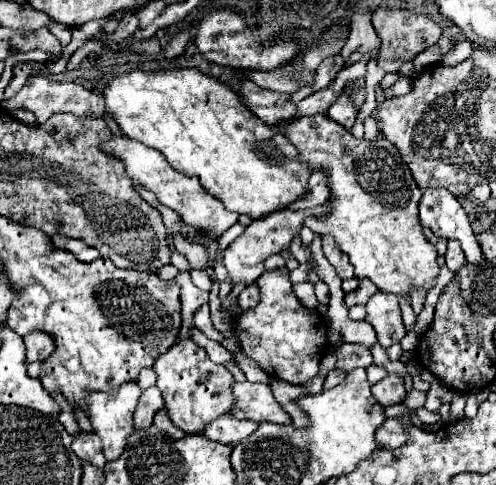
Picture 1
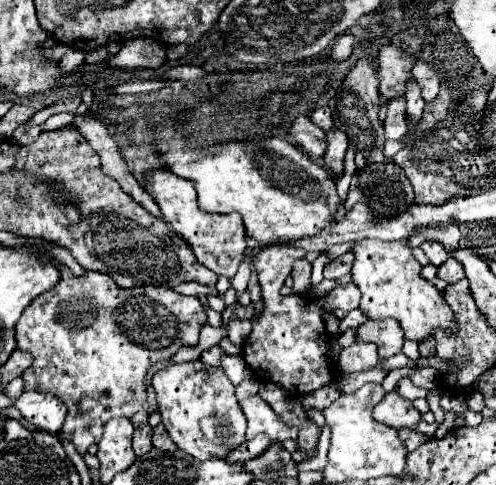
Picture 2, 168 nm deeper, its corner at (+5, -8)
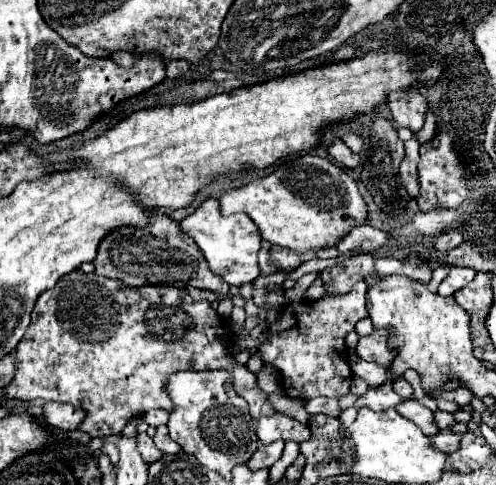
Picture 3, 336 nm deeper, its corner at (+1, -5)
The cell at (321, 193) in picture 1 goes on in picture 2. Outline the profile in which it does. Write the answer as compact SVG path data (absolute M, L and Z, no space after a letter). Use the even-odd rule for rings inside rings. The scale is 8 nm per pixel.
M340 130L328 132L328 152L324 156L324 162L328 164L328 168L332 168L334 174L340 174L344 168L342 160L344 160L346 148L348 148L348 138L344 132Z

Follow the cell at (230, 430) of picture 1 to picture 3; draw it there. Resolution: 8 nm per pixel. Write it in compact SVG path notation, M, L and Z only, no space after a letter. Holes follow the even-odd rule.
M278 439L278 441L272 441L270 445L260 445L254 455L250 457L250 461L246 463L246 467L250 469L264 469L264 467L272 467L280 457L282 457L282 451L284 451L284 441Z

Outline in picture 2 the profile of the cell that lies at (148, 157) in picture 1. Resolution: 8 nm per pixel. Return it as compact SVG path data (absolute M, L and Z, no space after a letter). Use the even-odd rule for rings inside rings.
M164 170L150 172L150 174L146 174L146 180L148 180L148 194L160 206L164 220L190 244L198 262L202 266L206 266L208 270L212 270L214 274L226 276L228 280L232 280L236 276L238 264L242 262L242 256L246 252L246 230L242 228L242 216L238 216L238 212L226 214L226 216L202 212L196 202L194 184L190 180L174 176L172 172L164 172ZM222 250L224 250L224 266L218 264L218 262L222 262Z

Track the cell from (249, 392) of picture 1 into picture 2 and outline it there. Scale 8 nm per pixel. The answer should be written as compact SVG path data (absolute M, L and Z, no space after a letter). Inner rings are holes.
M260 396L244 398L240 402L240 406L248 420L248 430L246 430L248 440L252 440L256 434L266 434L276 442L284 442L288 438L290 440L298 438L298 428L284 424L280 420L280 416L276 412L272 412L272 408Z

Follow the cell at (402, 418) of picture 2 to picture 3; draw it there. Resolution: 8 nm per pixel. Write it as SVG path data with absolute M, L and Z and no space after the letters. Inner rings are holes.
M406 399L406 401L398 403L394 409L396 409L402 417L410 419L412 423L416 423L416 425L422 429L424 435L430 435L430 433L436 433L436 431L438 431L436 423L434 423L432 411L430 411L428 407L424 407L422 403L418 403L416 399Z

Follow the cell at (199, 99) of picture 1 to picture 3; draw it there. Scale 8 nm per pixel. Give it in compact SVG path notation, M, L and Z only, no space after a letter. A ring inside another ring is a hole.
M312 153L284 161L270 175L228 189L218 197L218 203L222 215L242 211L256 223L262 239L272 245L286 245L298 253L332 247L354 225L362 225L366 219L366 205L356 181L340 165Z

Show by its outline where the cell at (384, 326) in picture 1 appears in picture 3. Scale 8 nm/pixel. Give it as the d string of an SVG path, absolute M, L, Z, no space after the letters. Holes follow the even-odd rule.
M384 327L384 329L374 329L374 333L370 333L366 337L360 337L356 355L360 359L374 361L374 363L388 367L394 361L394 357L398 355L398 349L390 347L390 335L392 335L392 329Z

